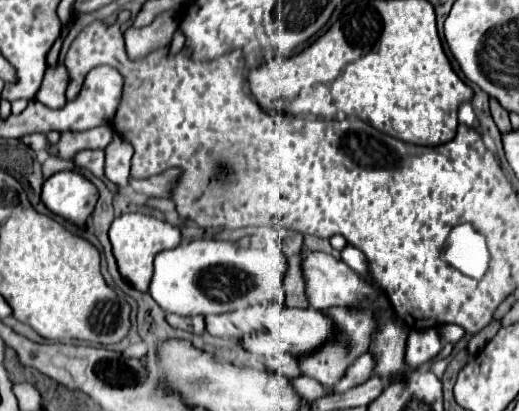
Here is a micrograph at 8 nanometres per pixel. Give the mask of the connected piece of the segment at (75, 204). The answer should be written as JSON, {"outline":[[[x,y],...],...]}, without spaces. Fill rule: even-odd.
{"outline":[[[57,172],[45,180],[41,200],[57,216],[85,224],[97,202],[97,188],[79,172]]]}

